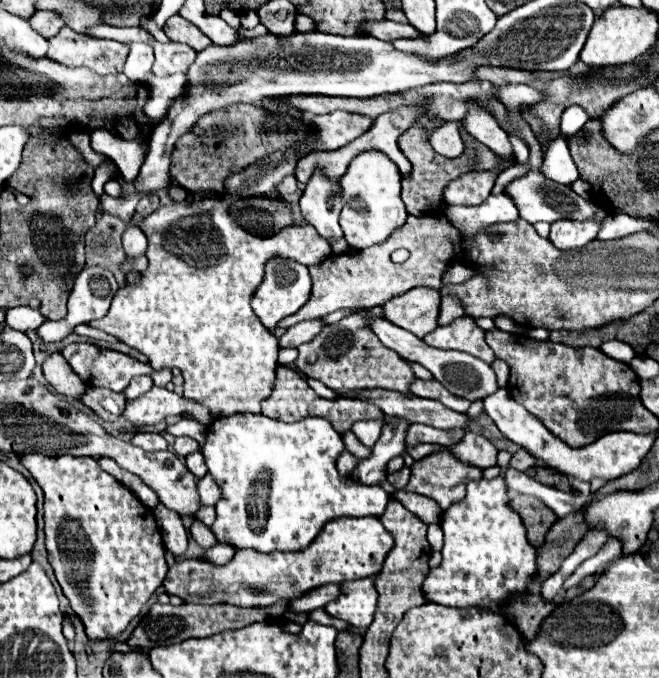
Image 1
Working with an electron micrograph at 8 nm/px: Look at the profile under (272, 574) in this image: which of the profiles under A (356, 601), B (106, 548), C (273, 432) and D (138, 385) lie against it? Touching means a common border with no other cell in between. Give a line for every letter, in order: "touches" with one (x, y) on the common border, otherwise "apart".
A: touches (355, 579)
B: touches (165, 576)
C: touches (312, 541)
D: apart

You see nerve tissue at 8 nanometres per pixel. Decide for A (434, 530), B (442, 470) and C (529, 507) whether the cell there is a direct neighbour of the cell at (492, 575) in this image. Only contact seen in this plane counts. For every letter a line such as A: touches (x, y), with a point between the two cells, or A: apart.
A: touches (442, 536)
B: touches (465, 492)
C: touches (523, 524)

